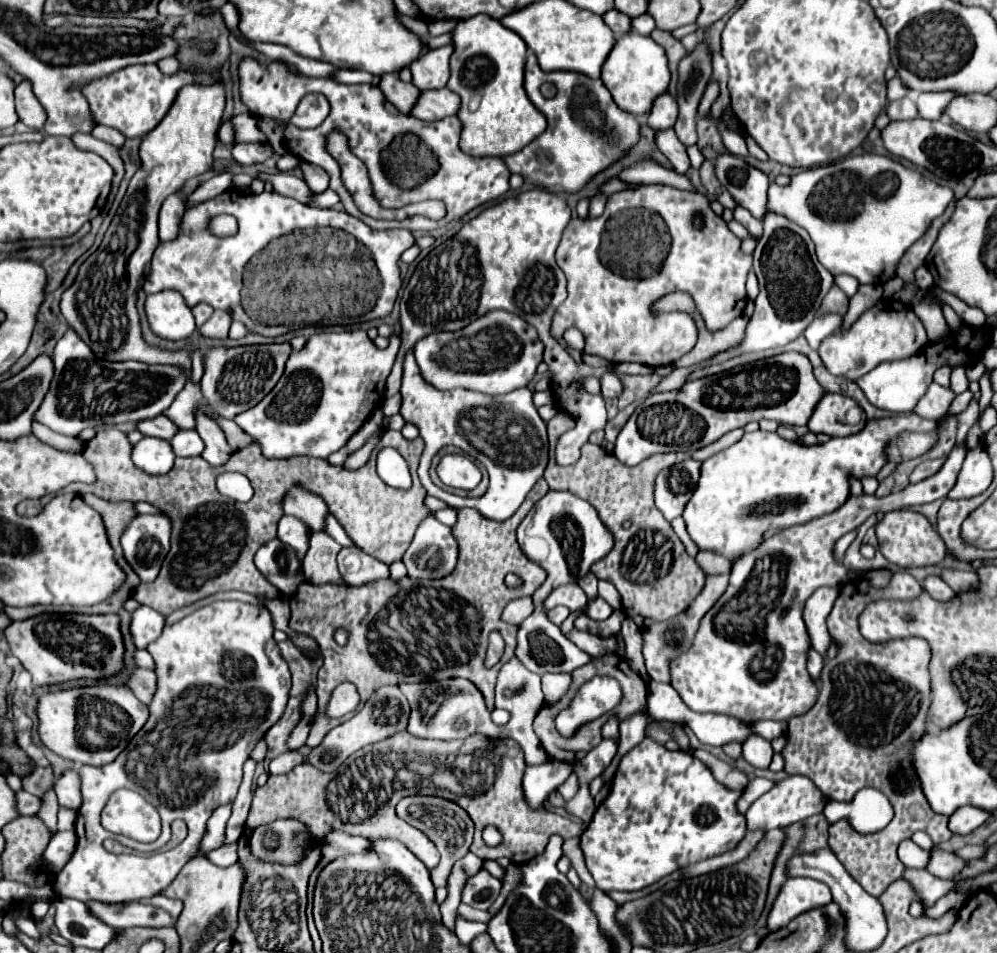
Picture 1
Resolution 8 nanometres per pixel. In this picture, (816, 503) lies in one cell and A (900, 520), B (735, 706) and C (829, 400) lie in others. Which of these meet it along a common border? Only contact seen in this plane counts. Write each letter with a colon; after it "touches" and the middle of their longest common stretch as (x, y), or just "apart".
A: apart
B: touches (816, 517)
C: touches (852, 433)

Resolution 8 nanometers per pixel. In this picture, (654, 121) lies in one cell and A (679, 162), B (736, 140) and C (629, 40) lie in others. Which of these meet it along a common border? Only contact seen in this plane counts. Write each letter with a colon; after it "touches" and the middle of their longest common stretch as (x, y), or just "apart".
A: touches (663, 129)
B: apart
C: touches (652, 103)

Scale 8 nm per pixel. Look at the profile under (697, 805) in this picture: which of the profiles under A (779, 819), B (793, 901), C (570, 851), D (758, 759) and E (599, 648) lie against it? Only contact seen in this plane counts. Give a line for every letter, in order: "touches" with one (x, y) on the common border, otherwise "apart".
A: touches (745, 821)
B: apart
C: touches (585, 864)
D: apart
E: apart

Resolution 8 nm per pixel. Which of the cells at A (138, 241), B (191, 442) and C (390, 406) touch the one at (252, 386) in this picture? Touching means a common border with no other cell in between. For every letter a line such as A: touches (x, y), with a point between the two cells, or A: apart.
A: touches (210, 407)
B: apart
C: apart

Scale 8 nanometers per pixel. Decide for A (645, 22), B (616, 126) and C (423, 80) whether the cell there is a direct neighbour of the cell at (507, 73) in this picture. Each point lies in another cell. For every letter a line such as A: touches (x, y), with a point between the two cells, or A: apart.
A: apart
B: touches (534, 106)
C: touches (449, 66)

